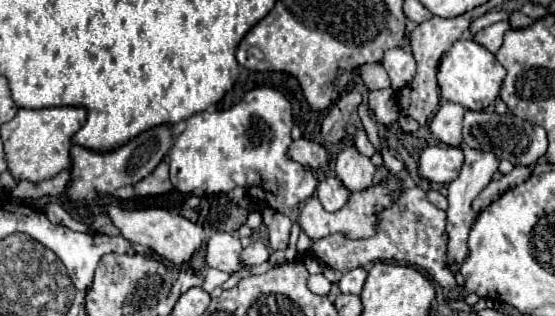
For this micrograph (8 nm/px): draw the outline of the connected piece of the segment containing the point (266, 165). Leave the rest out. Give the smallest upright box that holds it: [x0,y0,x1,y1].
[170,87,318,215]

